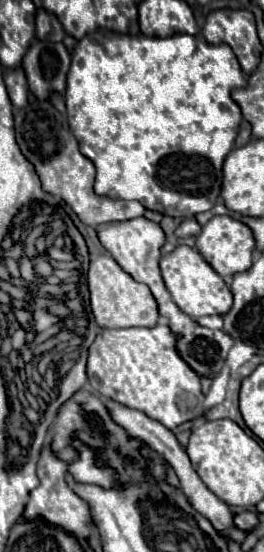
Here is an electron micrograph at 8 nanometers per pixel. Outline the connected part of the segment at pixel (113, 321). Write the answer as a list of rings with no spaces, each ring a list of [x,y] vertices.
[[[99,255],[91,259],[89,265],[89,293],[91,293],[91,309],[95,321],[101,327],[153,327],[157,323],[157,303],[147,285],[137,283],[131,275],[127,275],[111,255]]]

